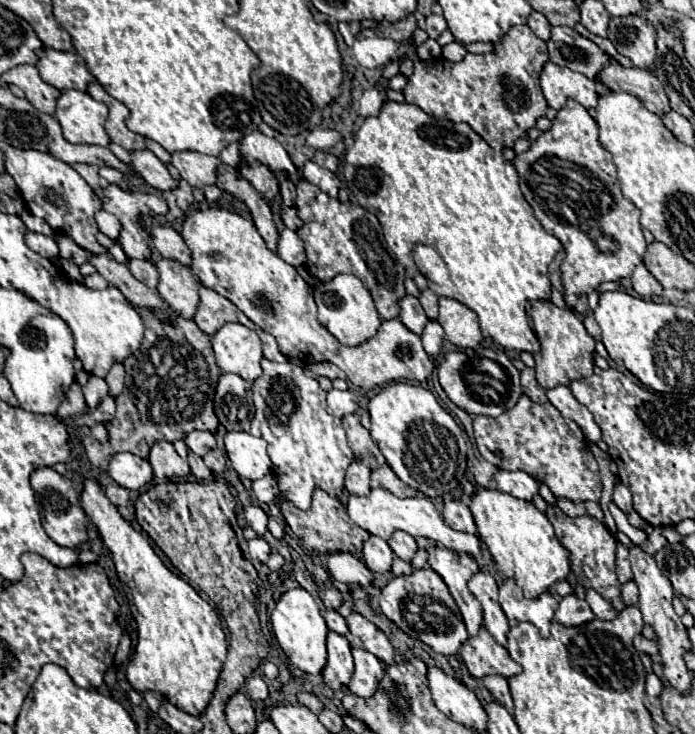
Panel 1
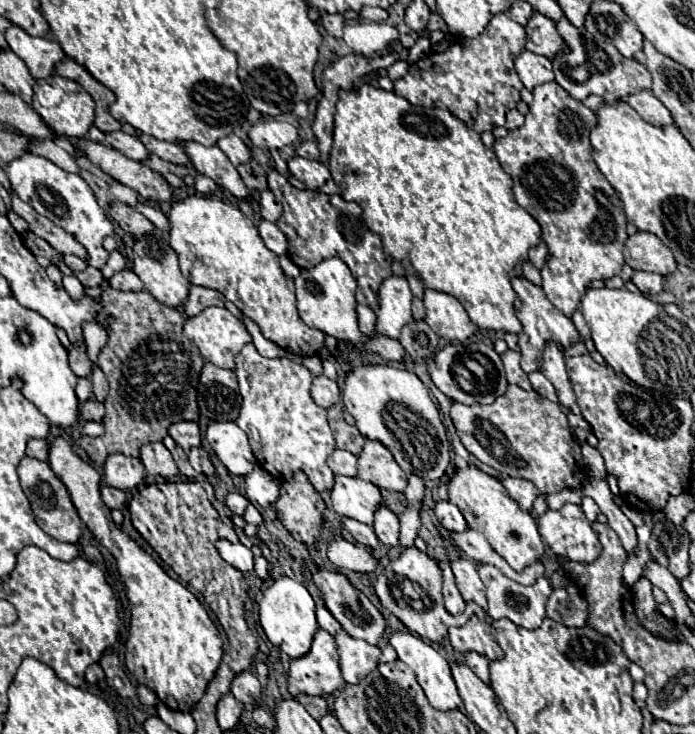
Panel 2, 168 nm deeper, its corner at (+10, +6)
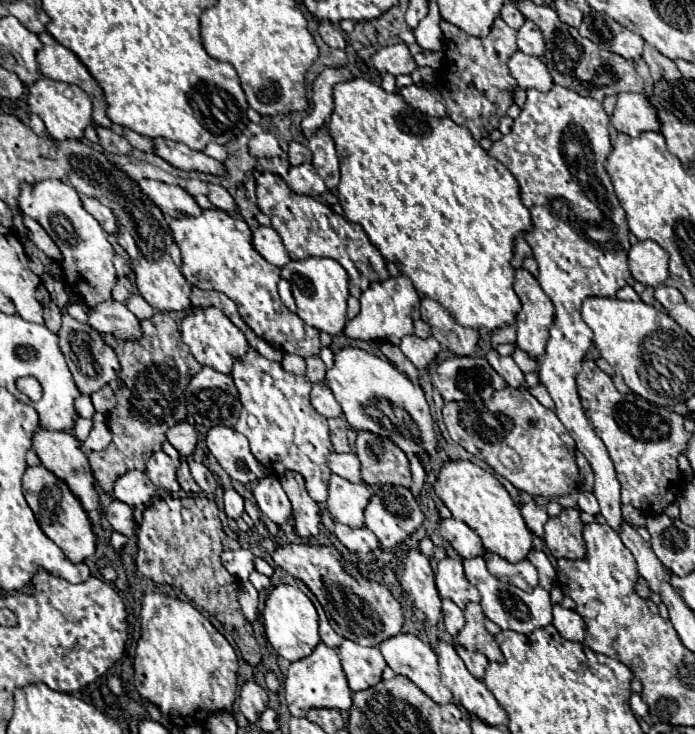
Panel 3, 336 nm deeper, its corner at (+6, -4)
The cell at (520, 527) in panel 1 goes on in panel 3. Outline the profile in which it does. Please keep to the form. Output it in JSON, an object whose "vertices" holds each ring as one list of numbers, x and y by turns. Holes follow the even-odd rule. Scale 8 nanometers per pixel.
{"vertices":[[466,460,446,462,434,484,434,492,442,498,456,520,466,522,480,536,486,550,512,564,528,558,528,552,532,550,532,532,522,520,518,504,514,504,506,488,490,472]]}

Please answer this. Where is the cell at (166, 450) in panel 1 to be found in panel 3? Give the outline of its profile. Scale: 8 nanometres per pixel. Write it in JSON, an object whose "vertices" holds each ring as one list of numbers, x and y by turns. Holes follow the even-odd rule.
{"vertices":[[162,450,150,456,150,460,146,464,146,474,156,486,160,486,168,492,178,492,180,490,180,484,176,480,176,466,170,460,170,456]]}

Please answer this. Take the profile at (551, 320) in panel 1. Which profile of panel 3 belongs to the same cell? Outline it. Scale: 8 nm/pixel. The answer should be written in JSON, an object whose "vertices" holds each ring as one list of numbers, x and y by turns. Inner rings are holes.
{"vertices":[[516,270,514,290,520,298,522,312,516,318,518,324,518,348,530,358,538,358,546,350,548,330,554,322,552,300,544,294,538,280,526,270]]}

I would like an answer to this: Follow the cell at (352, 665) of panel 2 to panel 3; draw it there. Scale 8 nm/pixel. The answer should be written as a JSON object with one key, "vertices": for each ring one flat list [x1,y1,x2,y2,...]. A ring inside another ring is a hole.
{"vertices":[[342,640,338,646,338,656,342,660,342,668,352,692,368,690,382,680,386,660,376,646,366,648,352,640]]}

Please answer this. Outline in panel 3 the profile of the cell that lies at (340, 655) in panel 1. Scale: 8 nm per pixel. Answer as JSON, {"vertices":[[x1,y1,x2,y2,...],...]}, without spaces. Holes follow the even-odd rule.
{"vertices":[[322,642,314,648,314,652,310,656,290,664,284,690,286,690,286,702,288,702,292,716,306,716,306,712,310,708,350,710,350,706,352,706,352,690,348,688,340,658,334,648,330,648]]}

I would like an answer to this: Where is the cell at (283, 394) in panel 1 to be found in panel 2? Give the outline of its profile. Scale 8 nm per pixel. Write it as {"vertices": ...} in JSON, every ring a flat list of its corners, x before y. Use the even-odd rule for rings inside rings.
{"vertices":[[246,344,234,362,242,396,236,424,248,434,260,466,280,482,290,480,296,470,302,470,318,492,330,490,334,486,334,474,326,458,334,452,336,442,326,422,326,410,316,406,310,396,312,374,288,358,260,356,254,344]]}

